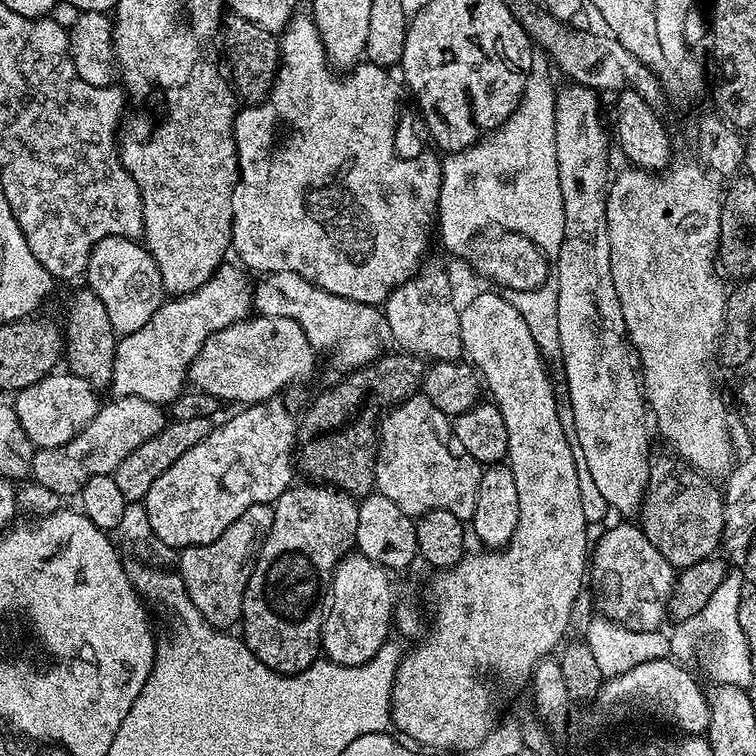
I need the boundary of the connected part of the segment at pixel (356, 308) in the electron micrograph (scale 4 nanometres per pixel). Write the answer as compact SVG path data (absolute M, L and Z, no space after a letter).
M290 271L267 273L259 280L253 287L255 311L259 315L290 318L298 322L310 346L333 352L344 370L364 368L389 351L392 344L390 324L377 305L358 303L330 294L329 291L314 286L300 274Z

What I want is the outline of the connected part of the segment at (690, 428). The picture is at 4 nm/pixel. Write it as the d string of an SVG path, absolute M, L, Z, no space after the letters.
M699 163L680 164L669 167L657 174L644 168L633 166L626 167L625 172L620 172L611 177L607 187L606 226L610 238L610 267L613 274L614 289L617 290L618 302L622 306L622 317L625 318L625 326L628 331L627 338L638 361L638 375L642 381L642 391L647 407L650 409L651 419L660 427L660 432L673 444L675 455L681 460L704 473L709 478L727 477L734 467L732 460L732 440L728 437L728 420L724 417L724 404L716 394L716 388L712 385L712 372L708 369L708 363L713 363L717 355L717 344L724 330L724 310L726 307L726 287L720 281L721 273L718 271L718 249L720 246L720 201L721 189L716 189L717 181Z

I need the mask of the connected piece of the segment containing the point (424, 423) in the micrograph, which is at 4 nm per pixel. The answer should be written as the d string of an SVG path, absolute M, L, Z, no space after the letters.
M423 394L409 396L402 403L389 407L383 413L382 419L378 424L378 439L376 441L376 487L375 491L379 495L390 498L390 502L394 502L394 506L398 506L398 510L402 510L407 516L419 518L430 510L450 510L450 514L454 514L454 518L465 522L471 521L474 514L474 506L478 506L478 486L482 482L482 474L484 468L470 454L470 450L466 450L466 446L462 446L462 442L458 442L458 434L454 434L452 429L453 421L446 414L442 414L442 410L438 410L438 406L434 406L434 402L430 402Z

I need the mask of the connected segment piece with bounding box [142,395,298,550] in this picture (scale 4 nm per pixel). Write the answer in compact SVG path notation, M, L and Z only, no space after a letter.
M283 395L274 396L271 400L263 400L260 404L249 404L236 410L225 424L217 423L210 435L202 438L198 446L186 450L162 478L154 481L154 486L144 495L143 505L146 518L150 518L150 530L166 546L177 550L193 548L214 542L250 506L255 504L273 505L276 499L288 488L293 487L292 464L294 468L294 453L298 448L296 429L297 417L292 417Z

